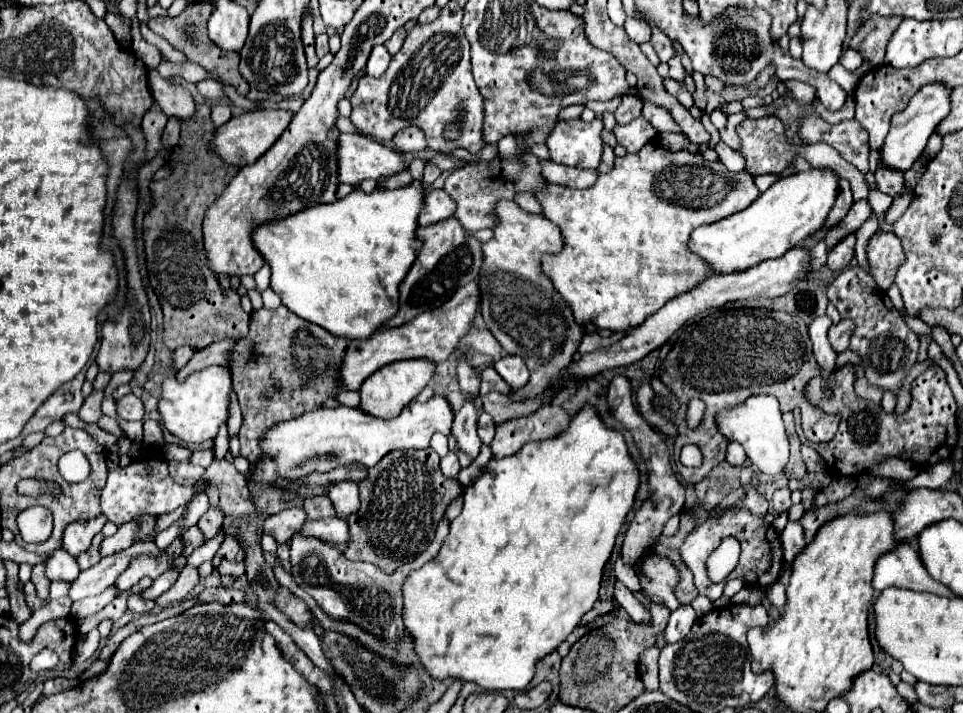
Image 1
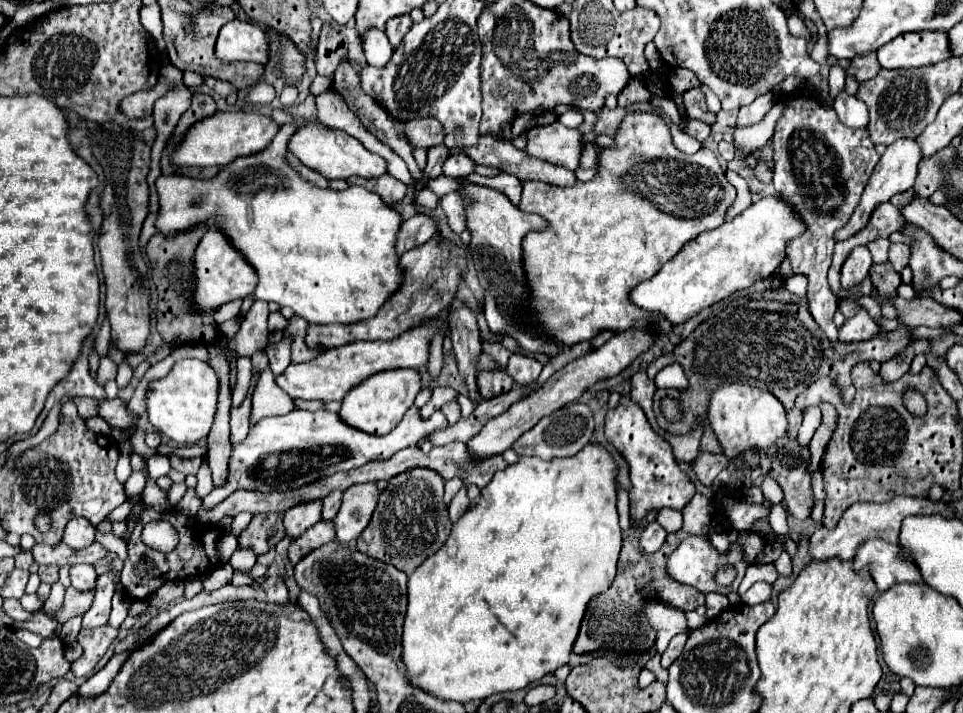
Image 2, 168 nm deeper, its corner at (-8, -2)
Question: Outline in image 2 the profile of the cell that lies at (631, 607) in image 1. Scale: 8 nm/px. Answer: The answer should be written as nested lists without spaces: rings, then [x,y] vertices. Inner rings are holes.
[[[648,602],[644,614],[648,614],[648,622],[656,626],[656,650],[660,654],[666,650],[672,636],[688,630],[684,612],[672,610],[672,606],[664,606],[664,602]]]

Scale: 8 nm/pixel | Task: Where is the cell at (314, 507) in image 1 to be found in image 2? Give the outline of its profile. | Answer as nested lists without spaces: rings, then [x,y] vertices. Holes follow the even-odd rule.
[[[332,492],[326,498],[322,498],[322,520],[332,520],[338,510],[340,510],[340,500],[342,500],[342,492]]]

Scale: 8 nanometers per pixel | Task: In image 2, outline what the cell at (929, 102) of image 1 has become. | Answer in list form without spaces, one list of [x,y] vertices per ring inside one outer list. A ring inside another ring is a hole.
[[[900,138],[900,140],[892,142],[892,144],[886,148],[886,152],[884,152],[884,156],[880,158],[880,162],[876,164],[874,174],[872,174],[872,178],[868,180],[868,186],[864,188],[864,196],[860,198],[860,204],[856,206],[852,218],[848,220],[848,224],[846,224],[842,230],[836,232],[836,240],[846,240],[846,238],[850,238],[852,234],[856,234],[858,230],[862,230],[862,228],[866,226],[866,222],[868,222],[868,218],[870,218],[874,206],[878,206],[878,204],[882,204],[882,202],[888,202],[894,194],[900,194],[900,192],[910,190],[910,188],[914,186],[914,182],[916,182],[918,164],[920,164],[922,158],[924,158],[924,156],[922,156],[920,144],[918,144],[916,140],[912,140],[912,138]]]

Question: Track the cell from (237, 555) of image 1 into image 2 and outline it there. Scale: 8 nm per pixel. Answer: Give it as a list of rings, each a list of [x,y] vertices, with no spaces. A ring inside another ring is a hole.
[[[256,514],[248,528],[238,536],[238,548],[250,548],[256,556],[266,554],[284,538],[280,514]]]

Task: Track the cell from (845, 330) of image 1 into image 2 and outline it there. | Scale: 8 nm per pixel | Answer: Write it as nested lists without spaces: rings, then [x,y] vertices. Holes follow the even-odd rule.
[[[860,310],[854,318],[848,318],[840,328],[840,342],[846,342],[846,344],[864,342],[876,336],[876,332],[878,332],[876,322],[870,318],[866,310]]]

